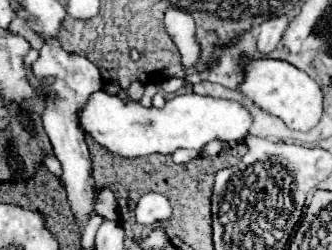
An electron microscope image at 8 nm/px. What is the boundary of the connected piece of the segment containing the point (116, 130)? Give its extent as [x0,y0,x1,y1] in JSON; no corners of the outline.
[79,89,251,157]

